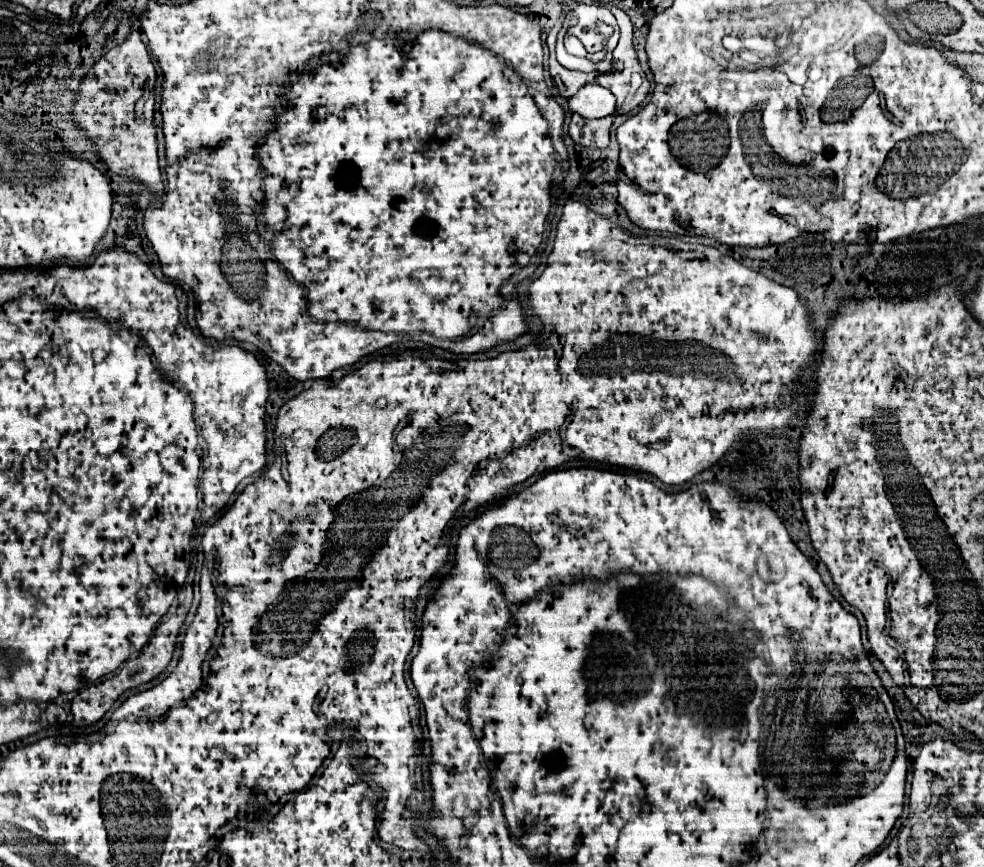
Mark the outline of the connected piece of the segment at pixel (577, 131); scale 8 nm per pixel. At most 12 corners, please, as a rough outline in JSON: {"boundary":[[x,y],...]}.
{"boundary":[[572,114],[570,138],[582,146],[610,144],[612,116],[586,120]]}

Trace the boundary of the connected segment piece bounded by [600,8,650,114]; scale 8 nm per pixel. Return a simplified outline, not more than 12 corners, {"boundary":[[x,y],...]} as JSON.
{"boundary":[[612,8],[620,42],[616,72],[600,80],[628,114],[646,98],[650,84],[640,68],[632,22]]}

